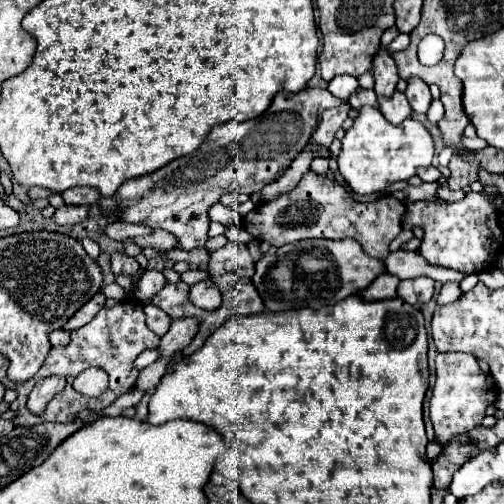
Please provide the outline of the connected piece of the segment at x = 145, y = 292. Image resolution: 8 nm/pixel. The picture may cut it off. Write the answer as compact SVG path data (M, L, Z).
M145 271L137 283L137 289L133 291L133 297L141 303L151 303L151 299L167 285L163 273L159 271Z

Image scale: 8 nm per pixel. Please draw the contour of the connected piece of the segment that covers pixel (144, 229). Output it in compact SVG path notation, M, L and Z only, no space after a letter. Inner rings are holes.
M115 221L105 227L105 235L109 235L115 241L125 241L129 237L148 235L151 232L152 229L146 225L131 225L125 221Z

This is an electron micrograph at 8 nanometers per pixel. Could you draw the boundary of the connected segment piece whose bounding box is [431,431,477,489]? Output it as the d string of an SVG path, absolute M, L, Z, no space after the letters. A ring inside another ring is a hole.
M469 431L453 435L453 437L447 441L447 445L443 445L443 451L441 451L441 455L437 457L437 461L431 463L433 475L435 475L435 477L433 477L435 487L447 489L449 483L451 483L453 473L455 473L457 469L461 469L461 467L469 461L471 453L475 453L475 451L477 451L477 443L469 439Z

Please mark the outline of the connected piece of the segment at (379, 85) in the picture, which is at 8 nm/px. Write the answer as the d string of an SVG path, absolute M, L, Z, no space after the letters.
M381 47L377 57L373 59L373 73L375 73L375 93L379 97L391 97L395 93L395 85L399 81L397 65L389 57L389 51Z

